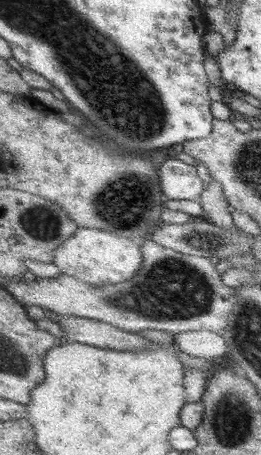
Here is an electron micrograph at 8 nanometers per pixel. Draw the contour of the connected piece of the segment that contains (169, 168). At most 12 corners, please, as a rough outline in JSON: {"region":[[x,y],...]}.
{"region":[[177,158],[162,166],[169,200],[201,201],[207,184]]}

